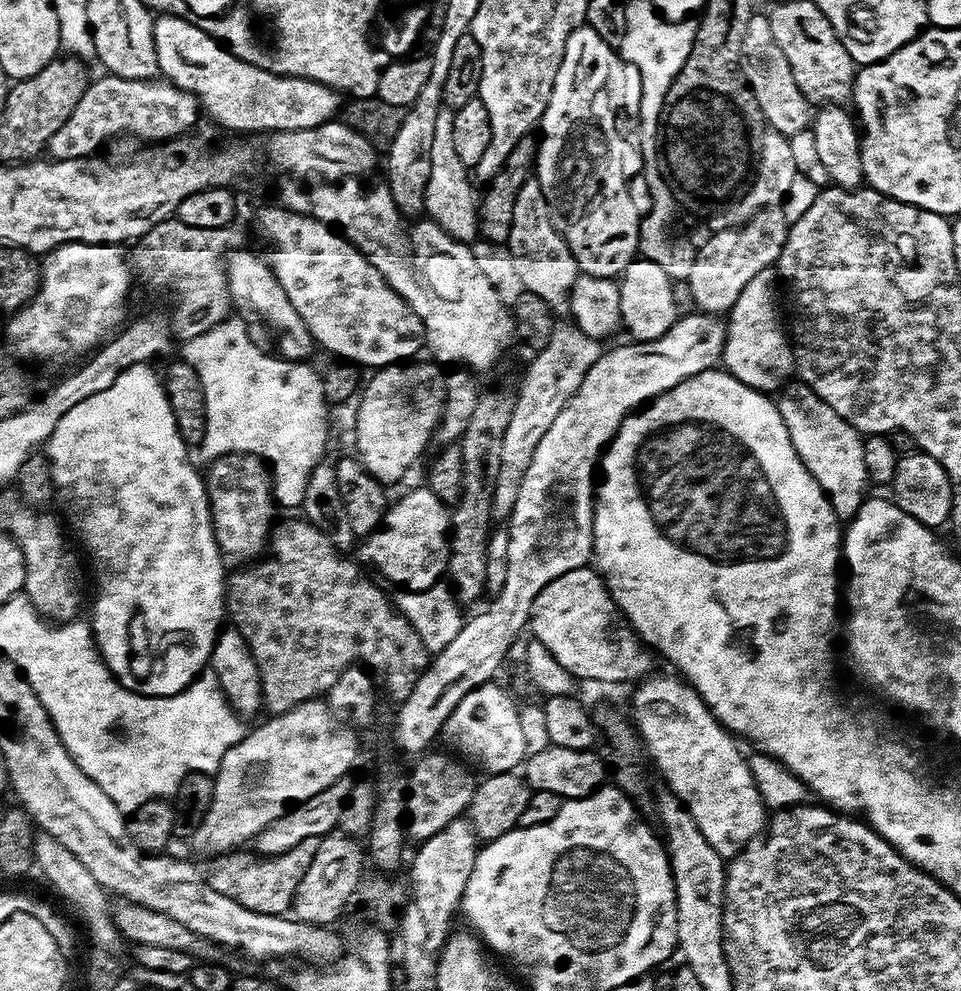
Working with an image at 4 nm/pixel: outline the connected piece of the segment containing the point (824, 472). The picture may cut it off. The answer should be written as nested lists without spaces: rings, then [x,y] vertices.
[[[804,390],[801,393],[798,398],[784,396],[778,400],[780,413],[790,434],[790,442],[806,470],[810,470],[818,486],[828,495],[834,514],[841,521],[847,522],[863,506],[866,499],[864,491],[870,488],[866,462],[862,462],[864,442],[861,433],[846,423],[837,412],[830,410],[826,402],[812,395],[811,391]]]

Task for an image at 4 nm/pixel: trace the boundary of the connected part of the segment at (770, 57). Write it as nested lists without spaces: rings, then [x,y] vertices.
[[[753,14],[750,22],[746,22],[746,34],[742,37],[740,68],[744,72],[754,98],[758,98],[764,123],[771,131],[789,137],[805,131],[811,125],[813,109],[802,94],[802,90],[798,90],[798,82],[794,82],[794,74],[790,74],[790,62],[786,62],[786,54],[782,54],[778,42],[774,42],[774,34],[770,30],[767,15]]]

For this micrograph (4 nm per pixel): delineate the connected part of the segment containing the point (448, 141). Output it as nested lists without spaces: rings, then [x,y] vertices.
[[[441,110],[438,114],[438,126],[434,126],[434,146],[430,150],[430,162],[432,163],[430,178],[426,182],[424,195],[424,212],[427,219],[433,220],[454,239],[472,242],[472,239],[477,239],[478,236],[478,196],[477,193],[472,193],[473,181],[470,179],[469,169],[454,151],[454,122],[451,111]]]

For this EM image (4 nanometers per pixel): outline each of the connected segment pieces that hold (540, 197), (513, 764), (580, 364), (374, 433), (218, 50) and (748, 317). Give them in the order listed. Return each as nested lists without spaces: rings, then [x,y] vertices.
[[[530,178],[518,190],[514,198],[514,222],[510,226],[510,238],[506,245],[508,256],[512,259],[512,272],[520,279],[519,287],[538,294],[553,313],[567,313],[572,299],[572,287],[578,275],[576,259],[558,234],[548,209],[542,186]]]
[[[489,682],[470,690],[470,694],[466,694],[466,698],[462,698],[458,706],[454,706],[444,723],[442,740],[449,744],[447,747],[453,753],[471,762],[477,769],[485,768],[483,771],[488,774],[519,769],[529,751],[520,712],[516,709],[511,694],[506,689],[499,688],[496,682]]]
[[[575,323],[556,326],[550,336],[550,342],[531,357],[528,369],[524,372],[524,381],[520,384],[520,392],[515,393],[514,410],[510,414],[510,423],[506,426],[506,434],[502,441],[502,463],[498,466],[498,478],[492,487],[491,515],[505,521],[512,513],[514,502],[518,500],[518,489],[522,486],[522,478],[526,478],[526,470],[530,470],[530,458],[534,458],[534,450],[538,450],[538,442],[542,442],[542,434],[550,430],[554,418],[558,418],[558,410],[570,402],[570,398],[582,386],[582,378],[586,378],[586,370],[598,362],[602,351],[601,341],[590,334],[582,334]]]
[[[401,362],[390,364],[386,368],[373,371],[372,376],[367,377],[362,391],[359,393],[360,409],[356,412],[356,448],[358,459],[364,465],[369,474],[381,485],[389,486],[395,480],[404,476],[404,471],[419,458],[427,446],[428,440],[433,439],[436,423],[440,421],[440,415],[444,409],[444,381],[427,380],[424,376],[432,376],[436,372],[437,365],[416,364],[417,362]]]
[[[160,14],[152,25],[158,50],[159,75],[182,90],[193,92],[200,107],[232,132],[293,132],[327,124],[341,111],[342,96],[313,80],[270,74],[242,62],[209,32],[180,16]]]
[[[764,268],[750,282],[742,294],[738,294],[738,302],[726,313],[726,329],[724,331],[723,367],[738,382],[768,394],[780,384],[780,376],[791,373],[794,368],[792,345],[786,335],[786,328],[780,325],[780,308],[776,305],[776,284],[778,276],[772,268]]]

